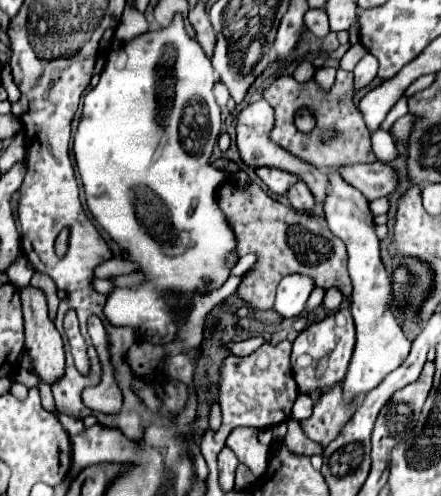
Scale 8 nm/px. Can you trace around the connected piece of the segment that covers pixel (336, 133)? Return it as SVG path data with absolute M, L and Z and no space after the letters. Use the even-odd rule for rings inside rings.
M339 68L339 76L335 80L335 86L329 92L323 92L313 80L299 84L293 76L281 76L265 90L265 100L275 110L275 128L273 128L273 140L281 144L291 154L299 156L301 160L321 168L339 168L339 166L355 166L355 164L373 164L377 162L377 156L373 154L369 130L365 128L363 114L353 104L353 74ZM297 108L313 108L313 114L317 116L317 126L313 132L303 134L293 124L293 112Z

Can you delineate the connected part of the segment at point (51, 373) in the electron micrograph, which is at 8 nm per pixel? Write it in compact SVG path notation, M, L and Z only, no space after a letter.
M27 286L21 290L21 304L23 304L23 318L25 318L25 348L27 354L33 360L35 374L39 376L41 382L45 384L55 384L63 378L65 374L65 350L63 350L63 340L53 322L47 318L47 302L41 290Z

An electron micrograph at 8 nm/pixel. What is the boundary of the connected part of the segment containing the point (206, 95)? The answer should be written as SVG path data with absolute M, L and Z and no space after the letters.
M175 14L173 20L169 22L169 26L161 28L161 30L149 30L145 34L135 36L133 40L125 42L121 48L111 50L107 64L101 72L99 84L95 88L91 88L91 92L87 92L85 100L83 100L83 114L75 132L75 140L73 140L73 154L75 154L75 164L85 188L85 196L87 196L87 206L93 214L93 218L101 224L101 228L115 240L119 242L119 246L123 248L125 258L137 262L141 266L141 272L145 274L147 282L137 286L137 288L115 288L109 296L107 296L107 304L105 304L105 316L111 320L111 324L115 326L133 326L137 330L137 334L153 344L163 344L163 342L171 342L177 334L177 326L175 326L175 318L177 318L177 308L191 304L193 292L195 288L199 290L207 290L207 288L215 288L219 284L225 282L225 278L229 276L229 268L237 262L237 256L233 254L235 250L235 240L233 240L233 232L229 228L229 224L225 224L225 216L223 212L217 208L217 188L221 186L221 182L225 180L225 172L217 170L215 166L209 164L213 146L221 134L221 112L219 106L215 102L213 96L213 84L215 84L215 76L213 76L213 68L211 68L211 60L205 56L203 48L199 46L197 40L193 40L187 30L185 30L185 20L183 14Z

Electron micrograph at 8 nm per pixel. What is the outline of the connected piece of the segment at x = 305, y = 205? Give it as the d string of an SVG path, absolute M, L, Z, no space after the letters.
M299 180L297 184L293 184L293 188L289 188L287 198L289 198L289 202L291 202L291 206L293 206L295 210L309 212L309 210L315 206L315 198L313 198L311 190L309 190L307 184L301 182L301 180Z

